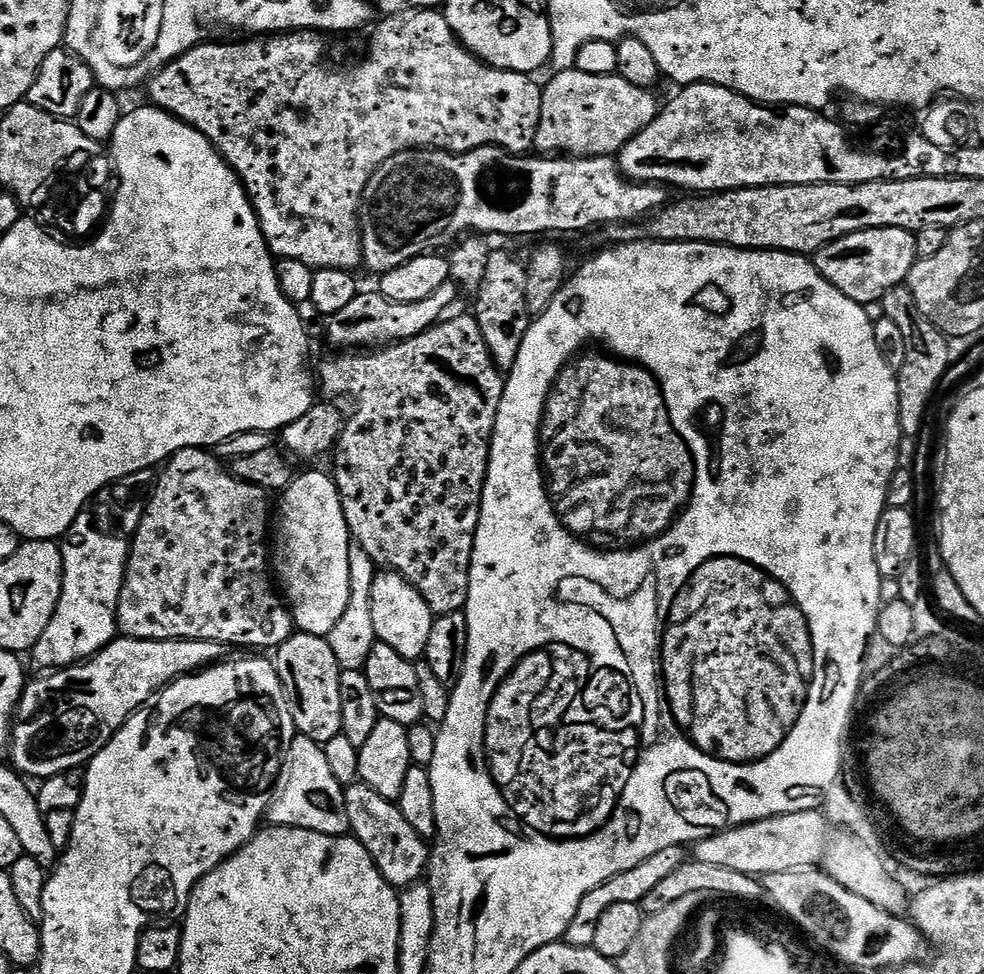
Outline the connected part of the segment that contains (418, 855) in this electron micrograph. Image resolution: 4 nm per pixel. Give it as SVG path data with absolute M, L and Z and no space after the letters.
M349 784L344 789L346 814L350 818L350 832L356 840L366 846L370 858L378 866L382 878L397 890L421 883L428 871L429 845L416 833L414 826L402 818L399 807L393 801L382 798L370 790L370 786Z

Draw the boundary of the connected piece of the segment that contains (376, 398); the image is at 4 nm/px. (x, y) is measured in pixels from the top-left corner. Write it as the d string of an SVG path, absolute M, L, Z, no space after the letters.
M475 315L456 316L445 319L422 334L409 340L398 340L394 344L381 346L375 350L352 350L347 354L332 356L324 360L318 368L318 384L324 387L325 397L340 398L347 392L360 392L356 396L356 413L349 415L344 421L344 429L334 449L336 456L336 472L334 479L336 489L340 491L340 501L344 517L348 523L348 535L366 554L370 554L372 563L385 569L402 574L436 615L464 612L468 607L468 591L470 590L470 566L474 538L480 521L480 507L484 497L484 483L488 477L488 454L492 451L492 432L496 428L496 415L504 397L505 377L501 369L496 367L492 356L488 353L486 338L482 338L482 326L478 326Z

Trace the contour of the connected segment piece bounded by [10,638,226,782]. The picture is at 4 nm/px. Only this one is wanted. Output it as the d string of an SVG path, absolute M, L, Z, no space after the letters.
M117 638L111 644L107 644L101 652L96 653L88 660L82 660L78 664L72 664L69 668L58 668L49 671L47 674L40 674L37 680L29 679L24 686L24 693L20 695L20 702L16 705L16 715L12 725L12 742L10 745L10 764L17 772L25 777L33 778L37 776L37 781L43 782L52 776L57 776L63 772L80 770L99 754L107 744L112 741L112 735L117 732L123 724L128 723L135 712L141 711L148 699L151 701L157 694L163 693L169 684L173 684L179 676L191 676L199 673L202 668L211 668L213 664L221 663L226 656L225 645L218 642L206 642L205 640L130 640L127 638Z

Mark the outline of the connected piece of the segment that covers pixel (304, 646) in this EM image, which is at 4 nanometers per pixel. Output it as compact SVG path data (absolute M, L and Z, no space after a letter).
M297 631L275 649L274 663L297 733L321 746L330 742L330 738L341 735L342 693L338 682L342 670L338 666L338 658L334 658L334 650L330 650L327 639Z

